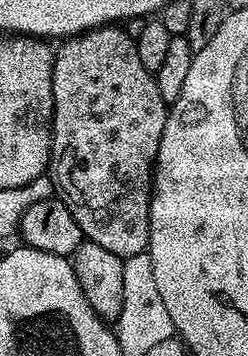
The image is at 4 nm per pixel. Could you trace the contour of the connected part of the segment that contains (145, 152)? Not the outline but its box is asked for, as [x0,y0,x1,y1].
[51,25,169,259]

